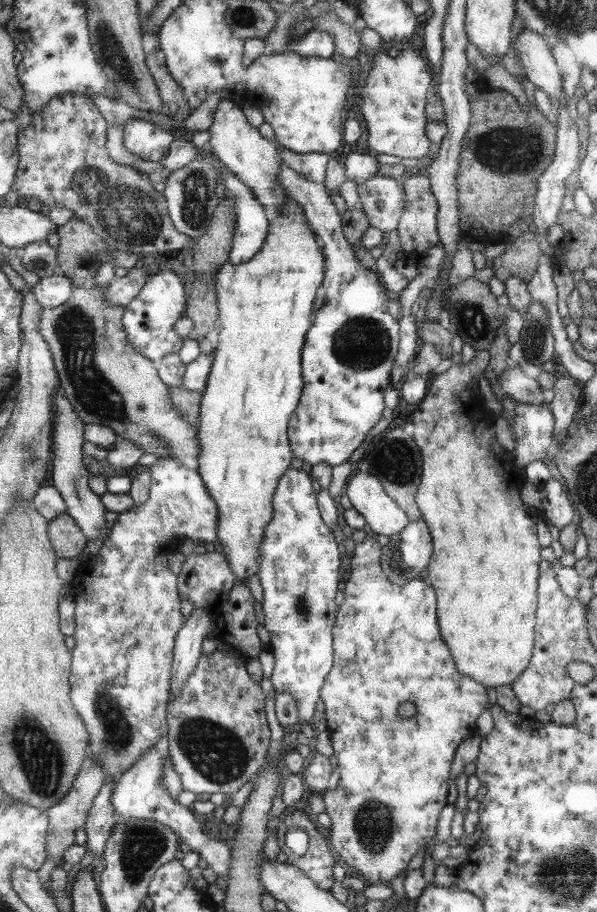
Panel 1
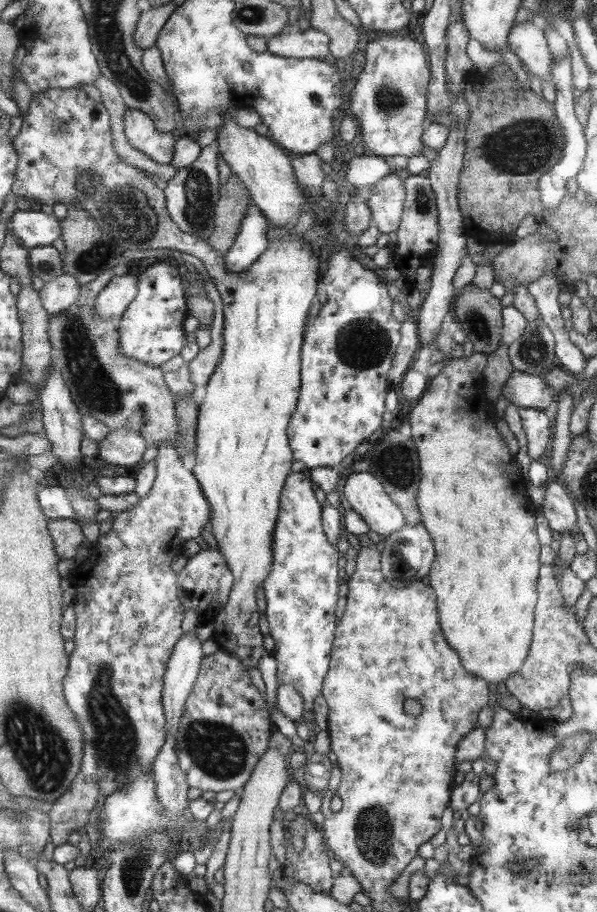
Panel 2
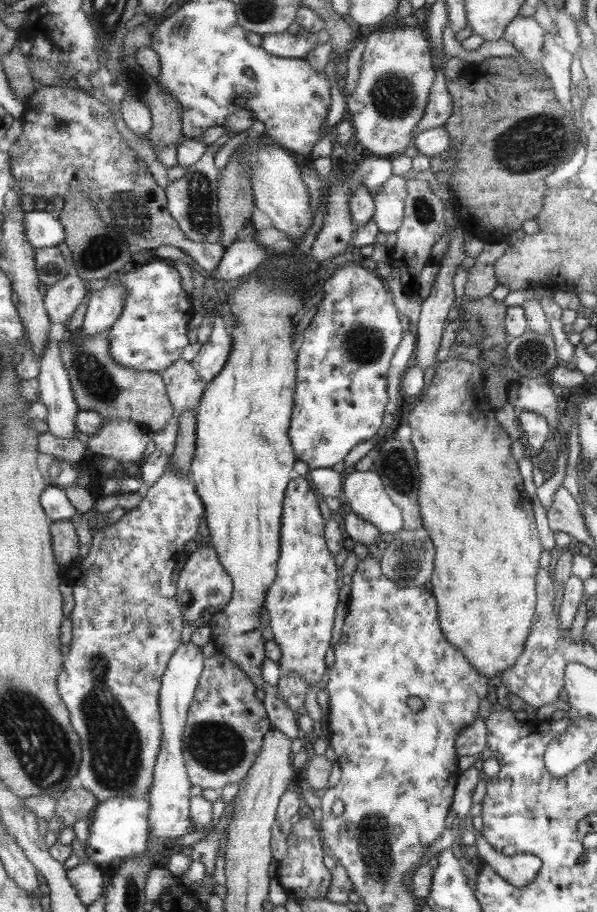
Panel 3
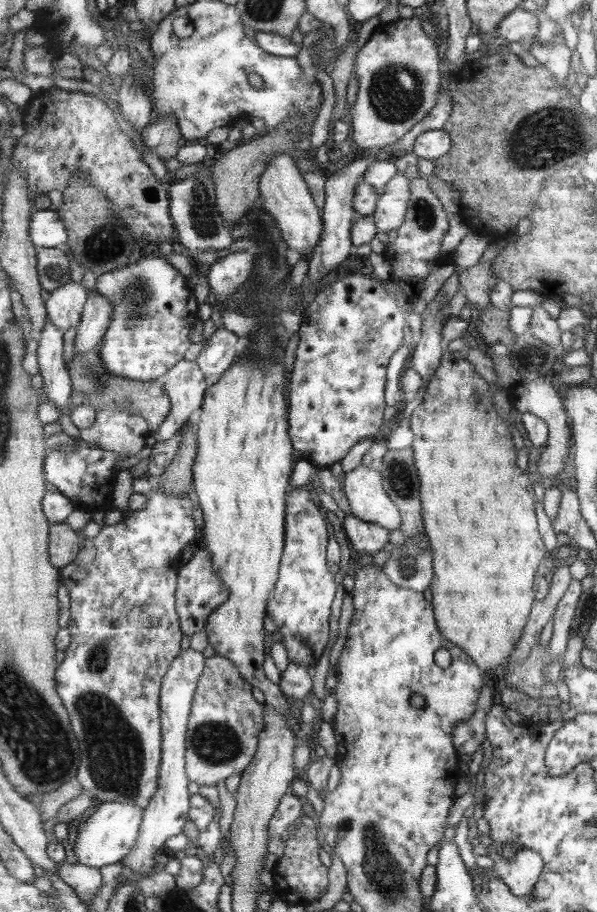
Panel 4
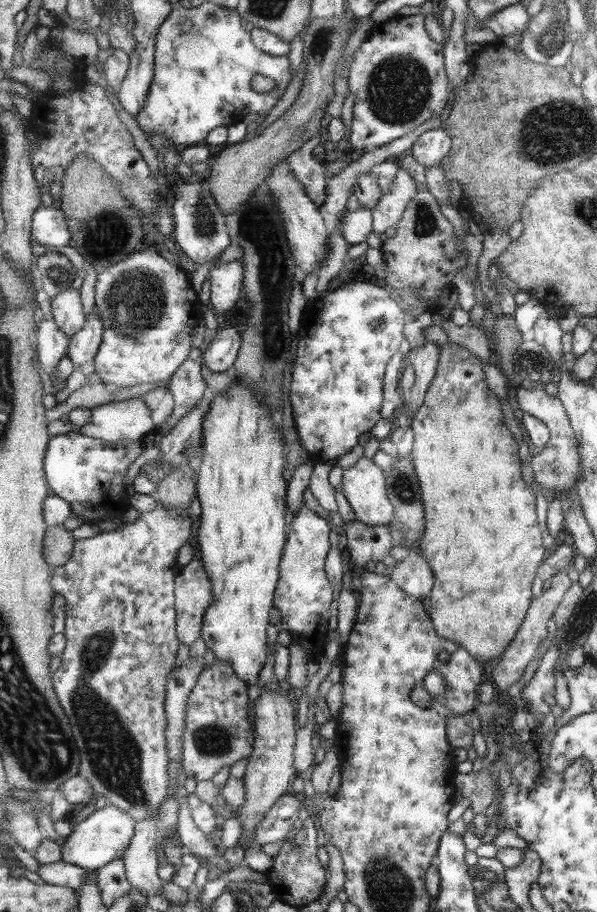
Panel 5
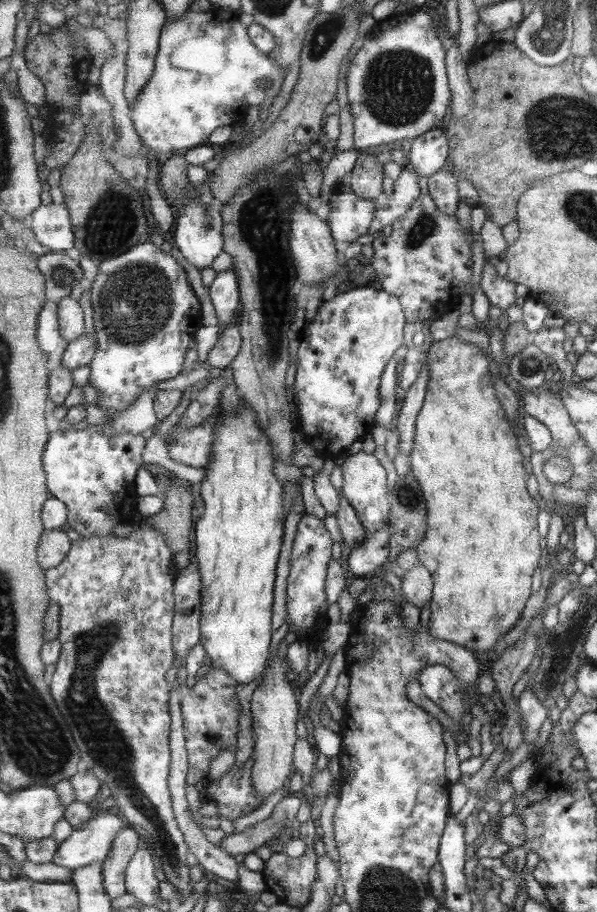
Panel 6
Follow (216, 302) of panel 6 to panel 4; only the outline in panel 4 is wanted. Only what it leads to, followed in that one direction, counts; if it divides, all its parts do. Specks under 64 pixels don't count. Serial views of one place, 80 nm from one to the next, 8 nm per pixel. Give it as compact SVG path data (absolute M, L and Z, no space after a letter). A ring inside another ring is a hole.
M225 253L206 269L208 284L217 301L227 302L239 286L243 287L254 270L255 261L254 253Z

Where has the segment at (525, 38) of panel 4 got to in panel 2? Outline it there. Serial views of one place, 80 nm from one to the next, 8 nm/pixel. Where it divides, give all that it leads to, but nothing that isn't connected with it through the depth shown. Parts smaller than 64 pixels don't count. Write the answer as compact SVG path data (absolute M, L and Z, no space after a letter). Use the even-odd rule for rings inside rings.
M525 21L512 26L508 32L507 46L540 80L550 82L550 54L543 28L535 21Z

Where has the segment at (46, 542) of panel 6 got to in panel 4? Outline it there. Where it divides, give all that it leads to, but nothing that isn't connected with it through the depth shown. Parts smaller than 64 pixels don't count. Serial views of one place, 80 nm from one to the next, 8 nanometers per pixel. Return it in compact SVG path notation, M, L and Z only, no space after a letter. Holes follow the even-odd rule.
M59 523L50 526L49 554L52 563L59 569L75 562L81 547L81 538L69 524Z

